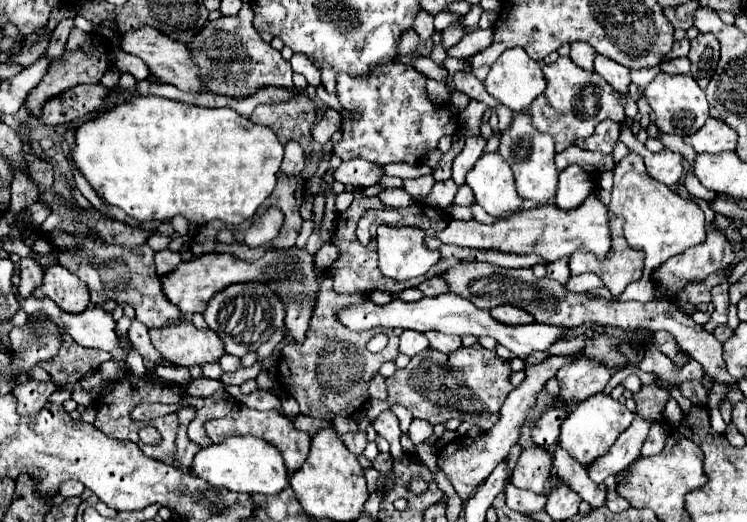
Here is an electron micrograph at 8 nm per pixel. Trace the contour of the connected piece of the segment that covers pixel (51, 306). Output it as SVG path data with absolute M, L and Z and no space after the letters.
M30 296L28 304L24 304L24 310L28 314L44 310L52 322L68 332L80 346L110 352L116 360L126 358L126 352L122 350L116 334L116 322L112 320L112 314L100 306L90 306L82 314L64 314L54 302Z

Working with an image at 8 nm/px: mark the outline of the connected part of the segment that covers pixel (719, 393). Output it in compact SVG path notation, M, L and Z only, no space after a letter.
M715 382L712 388L707 392L707 406L710 409L718 408L728 392L726 383Z

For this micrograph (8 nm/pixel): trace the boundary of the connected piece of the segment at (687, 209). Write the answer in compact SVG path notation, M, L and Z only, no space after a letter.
M632 152L614 166L614 188L608 210L624 218L624 238L636 250L646 254L646 270L662 266L668 258L706 242L706 220L700 206L674 194L668 186L648 176L640 154Z

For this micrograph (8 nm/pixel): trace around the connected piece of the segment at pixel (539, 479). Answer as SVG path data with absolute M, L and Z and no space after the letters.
M532 446L528 450L522 450L512 472L512 484L518 488L532 490L536 494L544 494L550 472L552 456L546 450Z

